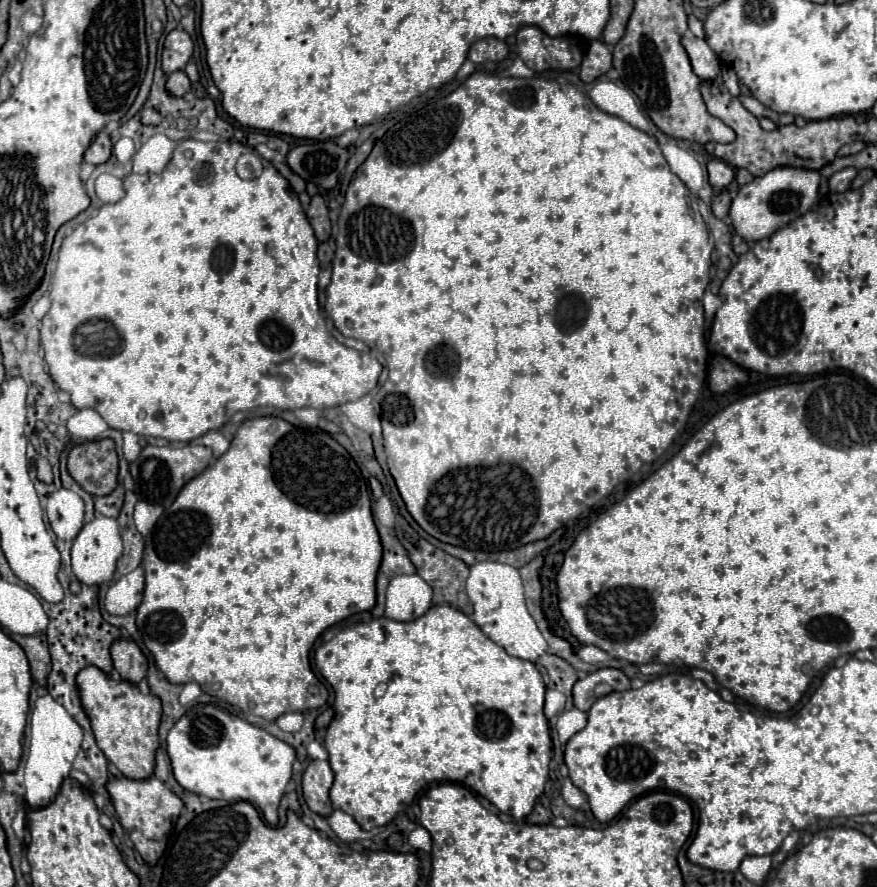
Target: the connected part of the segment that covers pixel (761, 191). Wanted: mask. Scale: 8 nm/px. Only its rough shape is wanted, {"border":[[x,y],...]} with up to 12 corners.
{"border":[[781,166],[741,186],[729,210],[747,242],[817,202],[817,170]]}

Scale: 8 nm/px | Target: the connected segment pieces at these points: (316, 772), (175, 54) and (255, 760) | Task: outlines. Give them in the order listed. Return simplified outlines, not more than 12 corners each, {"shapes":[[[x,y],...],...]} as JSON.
{"shapes":[[[311,760],[303,772],[307,806],[327,818],[333,812],[329,762]],[[183,28],[165,38],[165,74],[185,70],[193,40]],[[217,706],[171,728],[175,780],[271,826],[295,750]]]}

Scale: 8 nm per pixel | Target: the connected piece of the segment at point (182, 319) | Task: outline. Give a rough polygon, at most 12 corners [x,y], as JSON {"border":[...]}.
{"border":[[181,140],[63,240],[75,408],[189,442],[373,392],[269,160]]}

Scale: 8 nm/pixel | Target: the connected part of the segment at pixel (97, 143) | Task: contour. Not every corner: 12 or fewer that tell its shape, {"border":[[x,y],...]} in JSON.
{"border":[[99,132],[85,152],[85,162],[93,166],[111,158],[109,134]]}

